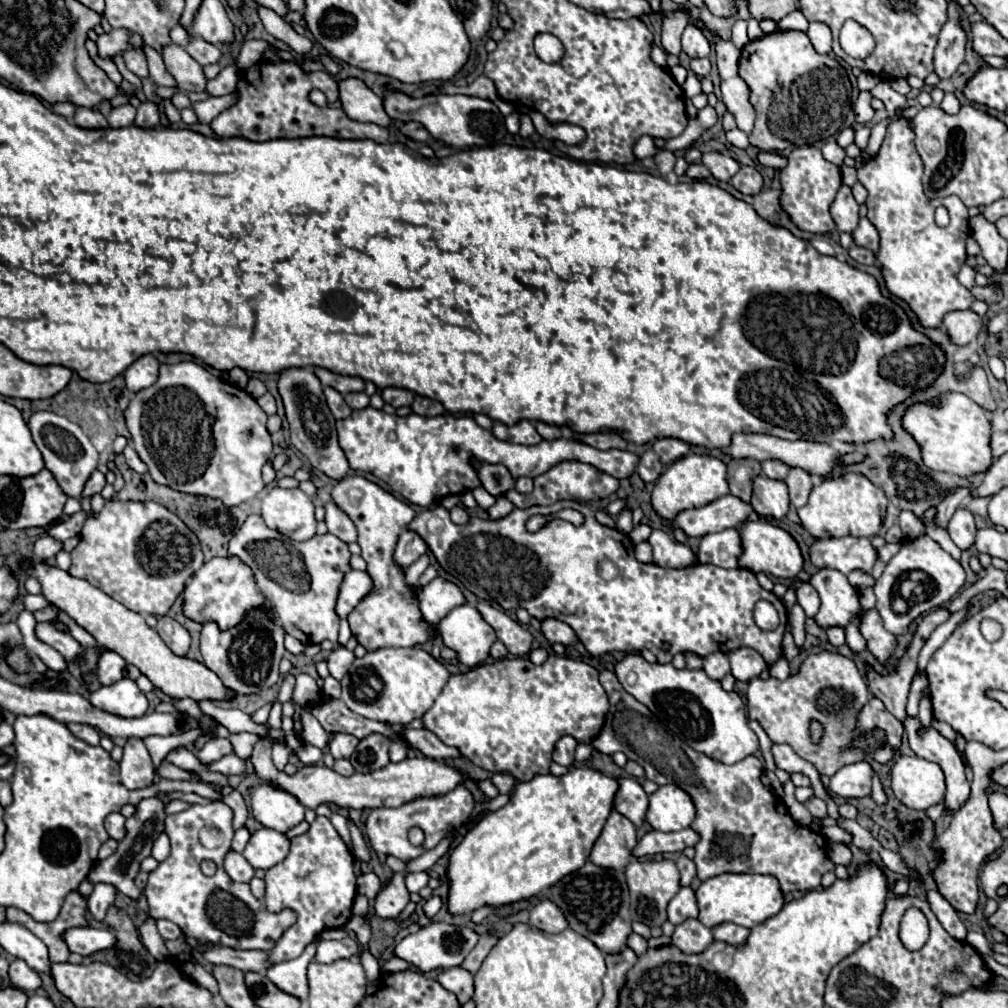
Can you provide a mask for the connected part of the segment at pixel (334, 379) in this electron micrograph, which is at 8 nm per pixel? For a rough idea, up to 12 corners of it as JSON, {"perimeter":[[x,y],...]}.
{"perimeter":[[314,367],[322,385],[336,391],[364,391],[360,377],[332,373],[324,367]]}

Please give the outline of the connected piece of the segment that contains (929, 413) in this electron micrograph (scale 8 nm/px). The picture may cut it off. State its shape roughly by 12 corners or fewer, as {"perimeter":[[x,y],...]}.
{"perimeter":[[948,393],[916,403],[902,423],[924,465],[958,477],[994,463],[992,421]]}

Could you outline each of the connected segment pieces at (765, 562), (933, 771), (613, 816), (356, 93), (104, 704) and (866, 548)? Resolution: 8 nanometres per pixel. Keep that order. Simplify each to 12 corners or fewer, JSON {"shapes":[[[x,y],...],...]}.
{"shapes":[[[760,519],[740,527],[740,567],[780,579],[800,573],[798,543]],[[900,757],[892,791],[924,811],[944,797],[942,769]],[[612,809],[590,861],[624,869],[636,827]],[[360,79],[338,83],[350,119],[390,127],[382,99]],[[132,679],[90,693],[96,709],[118,717],[142,717],[146,695]],[[864,537],[820,539],[812,563],[872,573],[878,551]]]}

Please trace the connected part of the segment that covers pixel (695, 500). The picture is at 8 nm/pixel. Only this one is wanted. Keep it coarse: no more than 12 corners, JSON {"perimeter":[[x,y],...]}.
{"perimeter":[[686,455],[656,481],[652,507],[672,521],[728,495],[726,465]]}

